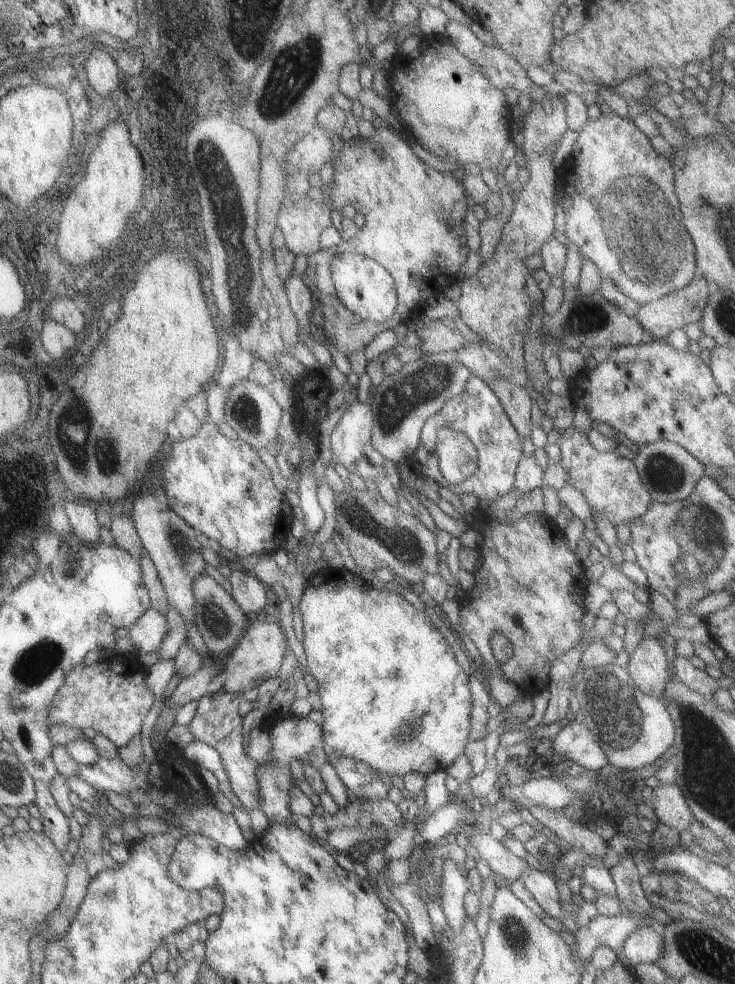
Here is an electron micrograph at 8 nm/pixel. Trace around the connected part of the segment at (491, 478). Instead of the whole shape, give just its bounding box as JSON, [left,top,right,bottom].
[412,377,521,501]

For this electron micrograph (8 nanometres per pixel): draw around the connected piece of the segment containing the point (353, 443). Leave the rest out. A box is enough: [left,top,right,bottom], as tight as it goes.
[330,400,385,484]

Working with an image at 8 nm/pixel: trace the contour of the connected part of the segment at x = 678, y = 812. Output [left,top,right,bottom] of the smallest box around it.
[647,782,694,834]

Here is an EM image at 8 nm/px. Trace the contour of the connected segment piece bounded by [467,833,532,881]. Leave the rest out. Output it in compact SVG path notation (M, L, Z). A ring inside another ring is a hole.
M467 834L467 843L479 850L479 858L488 864L493 873L507 881L517 879L521 873L532 867L529 859L512 854L490 834Z

